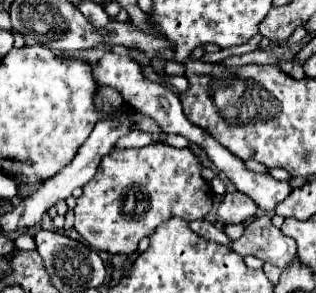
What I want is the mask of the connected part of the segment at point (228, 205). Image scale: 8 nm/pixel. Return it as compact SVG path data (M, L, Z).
M237 190L227 192L219 204L219 218L223 224L245 224L247 220L255 218L257 204Z

